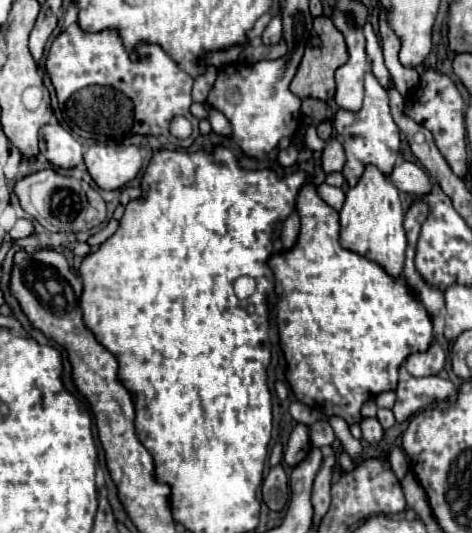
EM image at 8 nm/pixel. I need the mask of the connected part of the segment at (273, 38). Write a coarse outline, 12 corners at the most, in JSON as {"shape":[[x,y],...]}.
{"shape":[[272,18],[262,32],[264,44],[282,40],[282,20]]}

